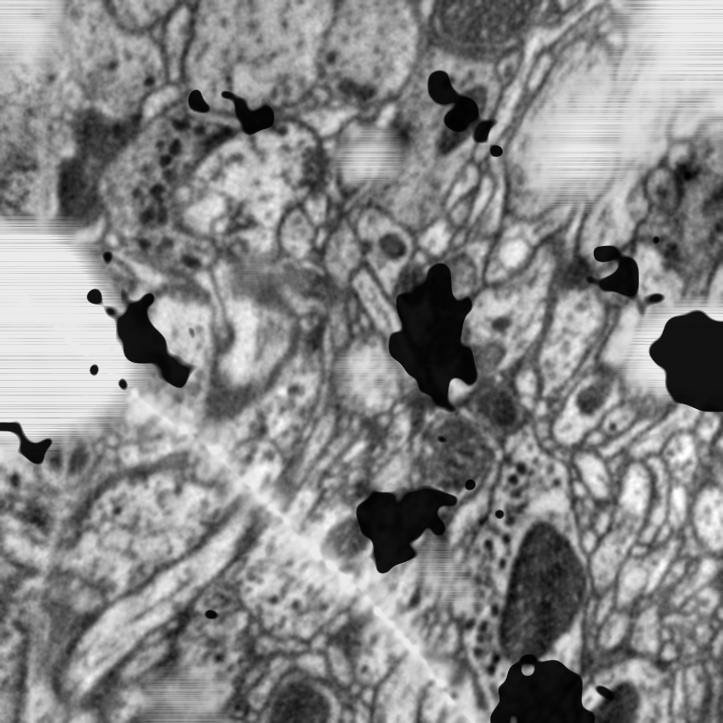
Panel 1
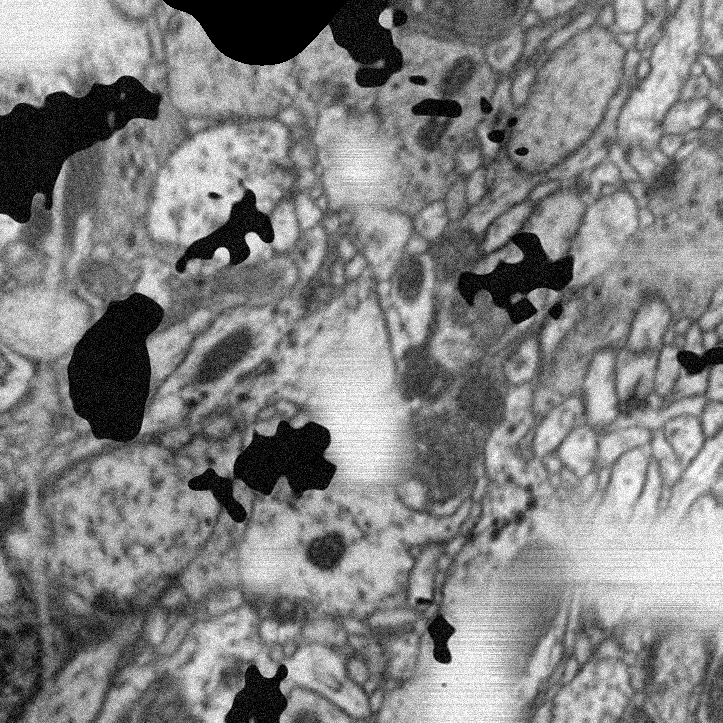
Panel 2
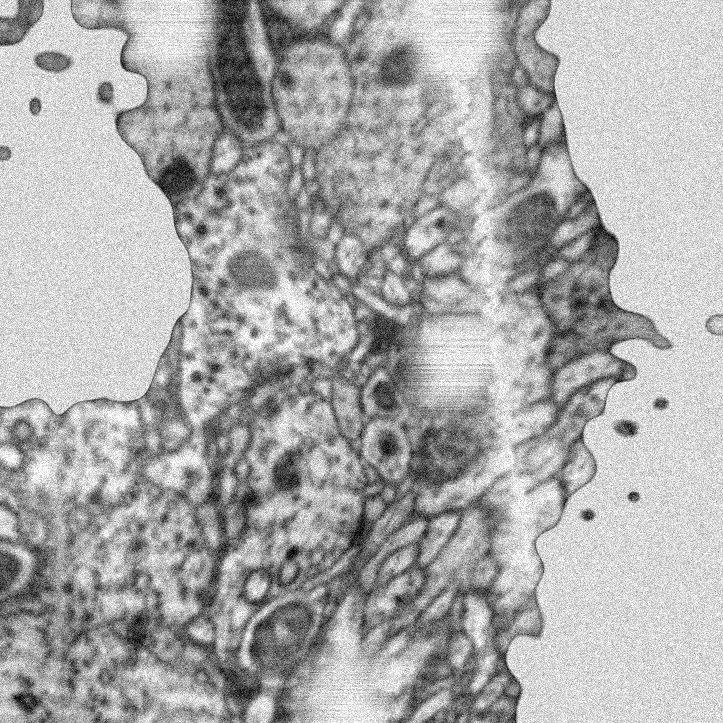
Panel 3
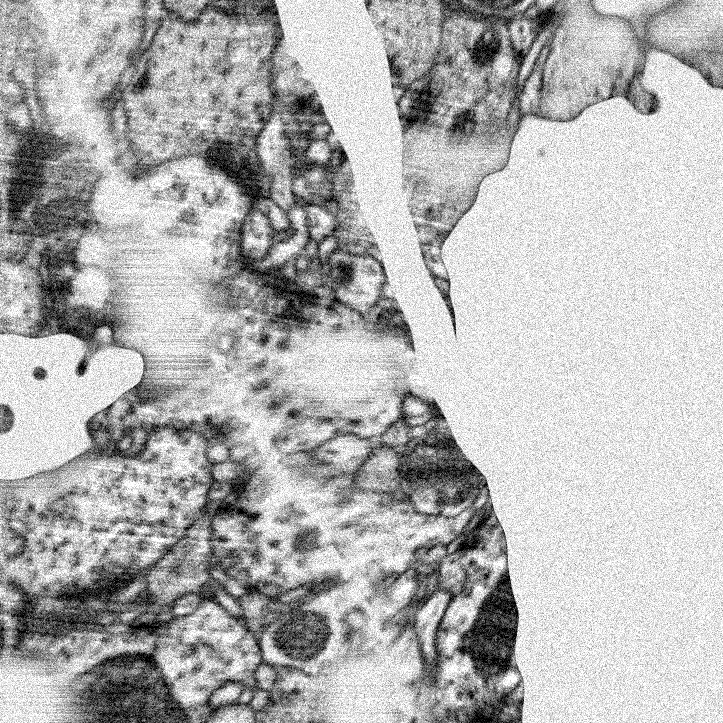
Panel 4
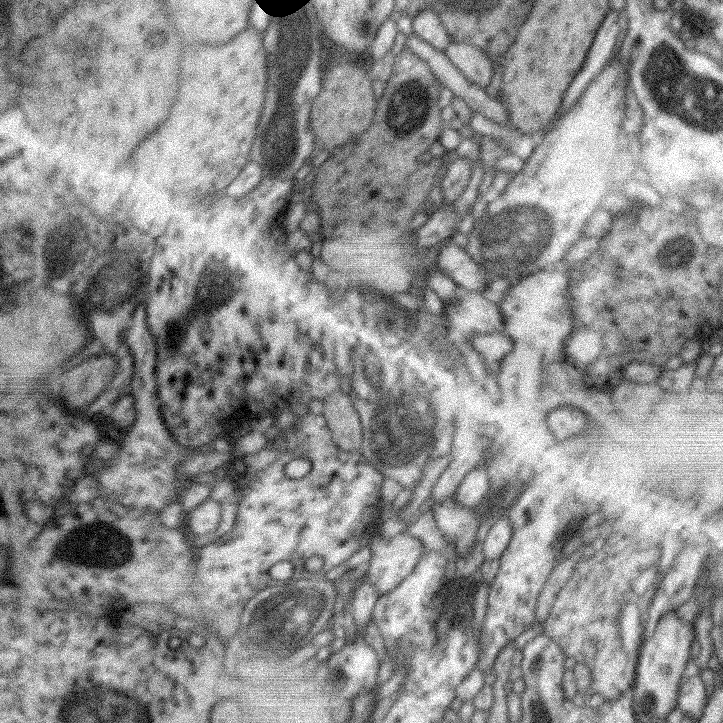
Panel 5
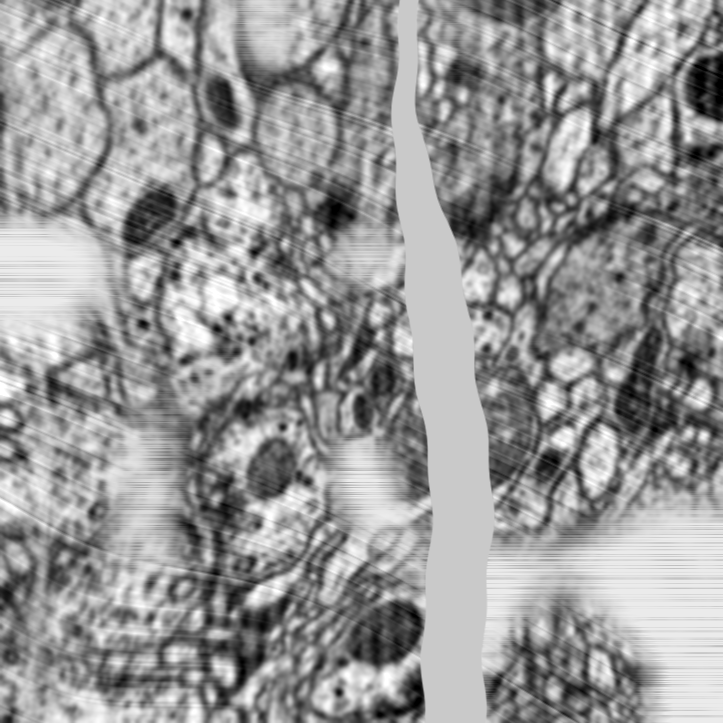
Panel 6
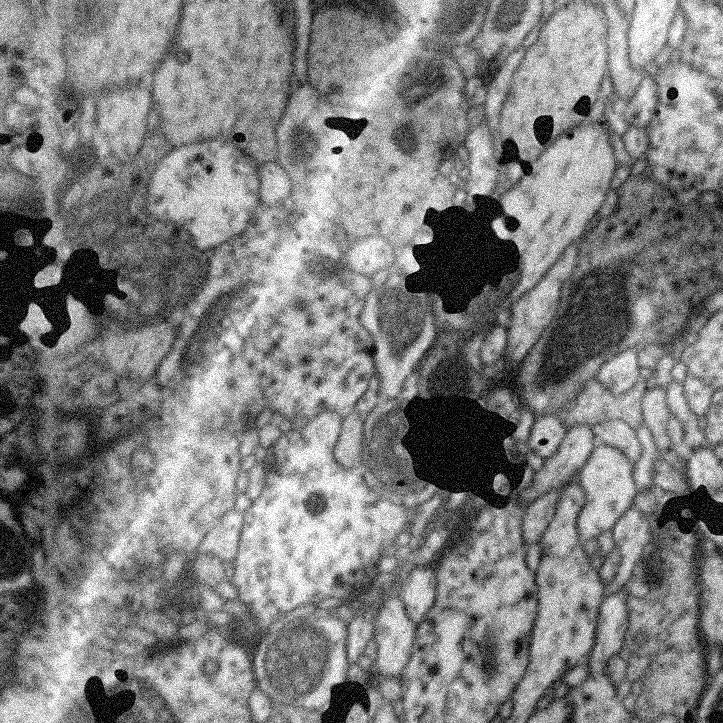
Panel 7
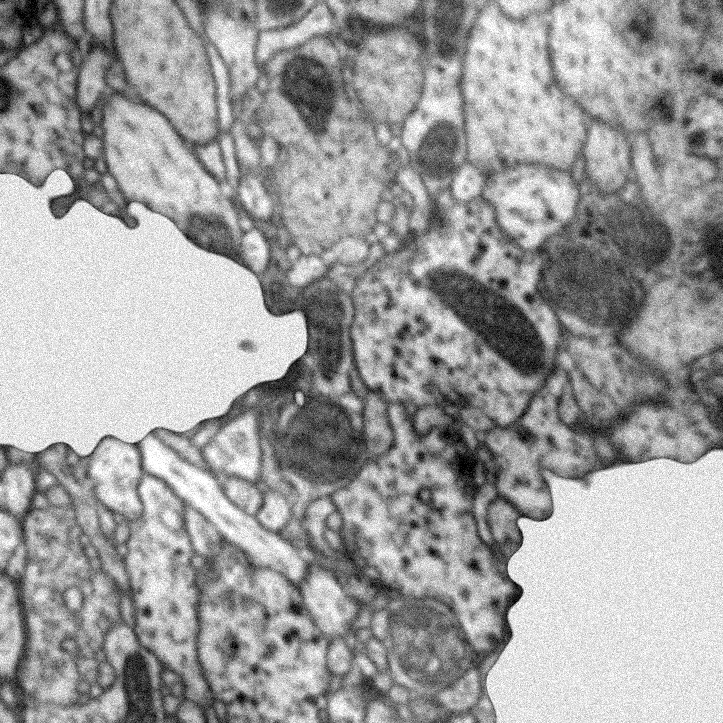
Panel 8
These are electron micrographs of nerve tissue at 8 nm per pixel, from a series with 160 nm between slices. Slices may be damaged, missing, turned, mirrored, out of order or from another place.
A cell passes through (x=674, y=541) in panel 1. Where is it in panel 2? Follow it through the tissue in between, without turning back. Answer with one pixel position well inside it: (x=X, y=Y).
(x=701, y=474)

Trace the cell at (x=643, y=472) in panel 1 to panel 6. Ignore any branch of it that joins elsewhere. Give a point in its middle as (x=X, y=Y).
(x=600, y=458)

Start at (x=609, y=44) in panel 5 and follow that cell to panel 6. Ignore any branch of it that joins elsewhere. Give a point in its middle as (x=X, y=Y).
(x=573, y=133)

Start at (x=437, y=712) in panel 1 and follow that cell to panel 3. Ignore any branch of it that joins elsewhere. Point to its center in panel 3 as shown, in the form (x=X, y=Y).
(x=401, y=559)

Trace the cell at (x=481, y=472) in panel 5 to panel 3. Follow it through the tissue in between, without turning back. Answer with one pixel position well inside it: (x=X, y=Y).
(x=440, y=530)

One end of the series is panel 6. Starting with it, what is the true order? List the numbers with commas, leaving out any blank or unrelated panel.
6, 3, 5, 8, 7, 4, 2, 1

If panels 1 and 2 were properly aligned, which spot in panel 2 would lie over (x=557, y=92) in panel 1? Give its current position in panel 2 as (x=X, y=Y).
(x=558, y=92)

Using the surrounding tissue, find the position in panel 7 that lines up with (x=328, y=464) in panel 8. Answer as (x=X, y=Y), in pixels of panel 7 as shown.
(x=389, y=473)

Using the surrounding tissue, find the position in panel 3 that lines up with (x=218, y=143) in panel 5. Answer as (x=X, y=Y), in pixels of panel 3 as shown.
(x=189, y=115)

